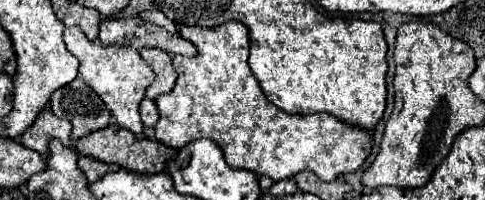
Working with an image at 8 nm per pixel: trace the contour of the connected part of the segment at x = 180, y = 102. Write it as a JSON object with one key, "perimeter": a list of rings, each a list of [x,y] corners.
{"perimeter":[[[227,22],[217,28],[181,26],[179,34],[191,44],[195,44],[199,54],[195,58],[173,56],[173,68],[177,72],[175,88],[169,94],[161,94],[157,98],[157,108],[161,112],[161,118],[155,124],[155,136],[159,142],[163,142],[169,148],[181,148],[191,140],[209,138],[221,148],[231,168],[245,168],[255,172],[257,176],[267,176],[273,182],[293,178],[297,172],[303,172],[303,170],[313,170],[321,180],[329,182],[329,180],[335,180],[339,174],[355,172],[363,166],[363,162],[371,154],[373,132],[345,124],[325,112],[291,116],[265,98],[259,82],[255,80],[247,64],[249,30],[245,24]]]}

